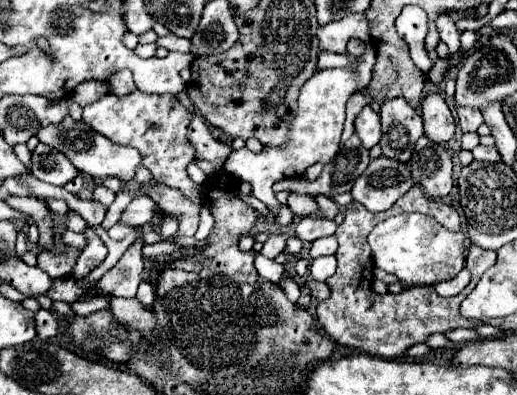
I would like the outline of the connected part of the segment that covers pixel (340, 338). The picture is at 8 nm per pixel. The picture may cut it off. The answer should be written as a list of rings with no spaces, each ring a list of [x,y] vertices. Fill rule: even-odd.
[[[413,185],[389,211],[383,211],[383,213],[369,213],[363,205],[359,205],[355,201],[349,203],[347,211],[345,211],[345,221],[337,227],[337,233],[335,233],[337,241],[339,241],[339,249],[335,253],[339,265],[337,265],[335,275],[331,279],[327,279],[327,283],[331,287],[331,297],[327,301],[319,303],[316,308],[320,326],[335,343],[361,349],[363,353],[369,353],[375,357],[393,359],[393,357],[401,357],[407,347],[411,347],[415,343],[423,343],[433,333],[445,333],[445,331],[459,329],[459,327],[473,329],[473,327],[481,325],[479,321],[469,321],[469,319],[461,317],[461,313],[459,313],[461,301],[477,285],[479,277],[497,259],[495,251],[484,250],[477,245],[472,248],[472,252],[469,252],[466,258],[466,267],[471,272],[471,283],[457,297],[443,299],[435,293],[435,287],[407,287],[407,291],[401,291],[397,295],[391,295],[391,293],[379,295],[371,289],[371,249],[367,245],[367,235],[379,221],[383,221],[391,215],[405,213],[405,211],[429,215],[437,223],[447,227],[449,231],[459,229],[459,213],[453,207],[445,205],[443,201],[425,197],[425,193],[421,191],[419,185]]]

